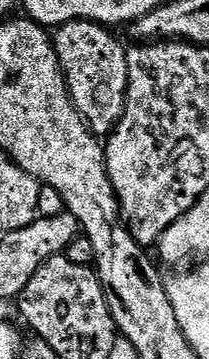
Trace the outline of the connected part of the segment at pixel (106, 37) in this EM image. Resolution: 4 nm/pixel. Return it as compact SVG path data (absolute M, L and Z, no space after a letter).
M85 20L66 22L53 34L57 60L67 81L69 96L77 112L96 136L110 135L115 125L123 119L127 107L128 47L122 46L111 34L114 33L101 23Z

